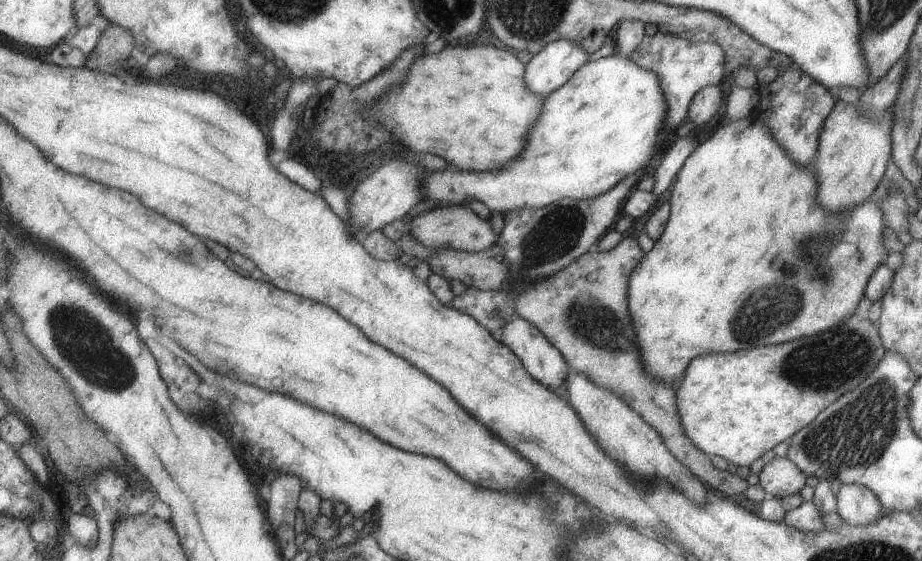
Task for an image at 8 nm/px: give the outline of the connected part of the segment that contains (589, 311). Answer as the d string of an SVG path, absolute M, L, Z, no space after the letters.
M626 235L616 246L603 252L586 252L575 259L571 264L563 267L548 279L539 283L522 287L514 299L516 317L532 324L541 334L561 353L571 371L586 376L593 384L612 392L618 396L631 410L634 410L651 428L659 433L667 450L689 469L711 493L725 498L739 496L745 493L748 487L745 479L737 473L717 469L709 461L709 457L695 447L685 436L681 421L676 409L675 387L672 384L664 385L653 377L645 374L641 366L636 345L636 334L633 332L632 322L627 310L626 288L629 273L643 256L638 242Z

